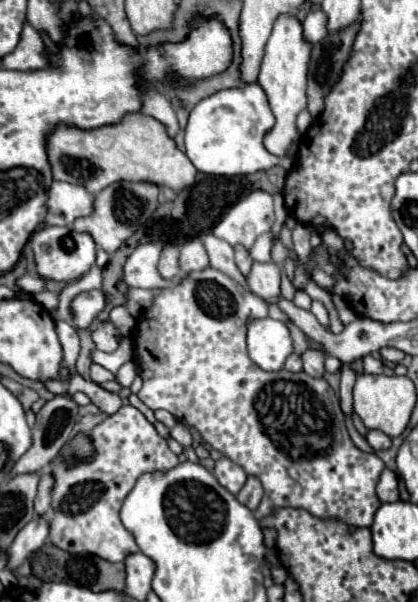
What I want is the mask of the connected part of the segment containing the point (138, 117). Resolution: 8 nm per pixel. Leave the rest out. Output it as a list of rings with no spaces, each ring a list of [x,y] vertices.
[[[125,113],[119,123],[95,129],[57,125],[47,135],[47,159],[53,179],[83,185],[91,189],[91,193],[99,193],[115,181],[147,181],[179,191],[191,187],[197,175],[187,155],[163,133],[163,125],[141,113]]]

